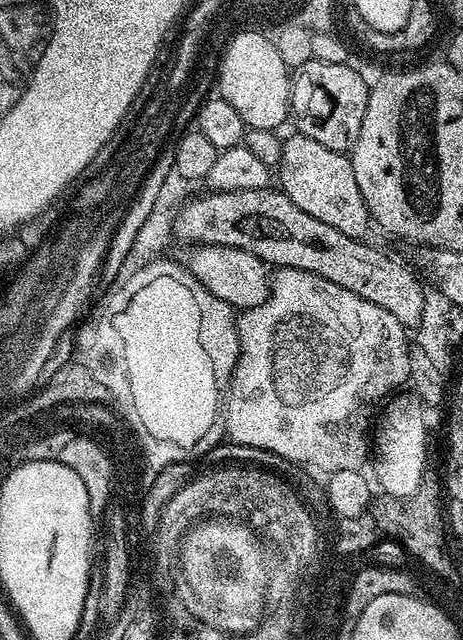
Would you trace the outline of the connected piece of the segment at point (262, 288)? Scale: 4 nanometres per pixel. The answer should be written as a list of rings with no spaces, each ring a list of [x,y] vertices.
[[[195,245],[184,260],[184,268],[216,299],[245,311],[263,305],[270,298],[271,274],[266,262],[243,249],[227,245]]]

